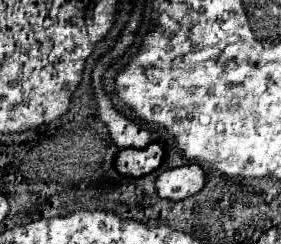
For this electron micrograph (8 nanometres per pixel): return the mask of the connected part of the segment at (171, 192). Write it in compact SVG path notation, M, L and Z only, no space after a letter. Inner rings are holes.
M189 164L189 166L163 172L155 184L157 184L157 192L161 198L183 200L203 190L205 182L207 182L205 170L199 164Z

